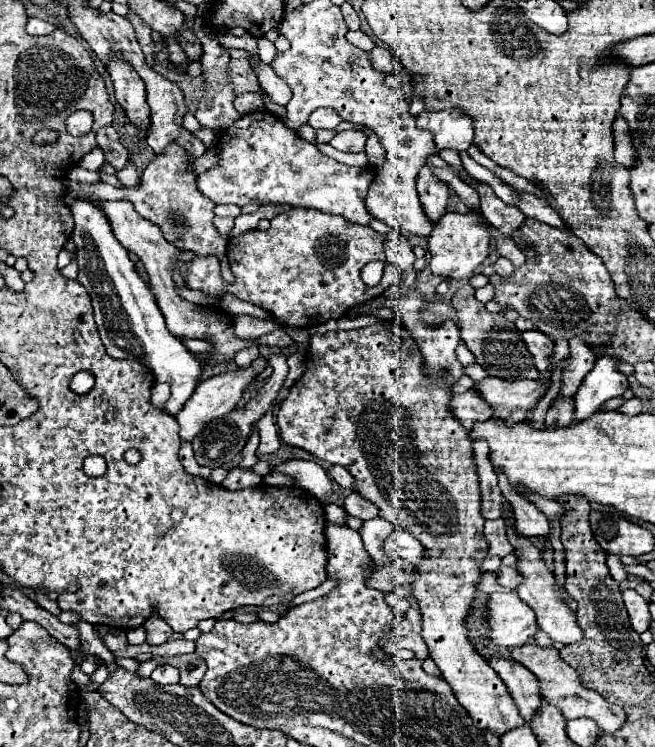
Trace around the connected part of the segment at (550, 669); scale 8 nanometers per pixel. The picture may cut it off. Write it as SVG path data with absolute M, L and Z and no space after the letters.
M526 643L526 645L520 645L520 647L514 647L510 651L512 659L522 663L524 667L528 667L536 679L540 681L540 693L542 693L542 699L554 707L558 707L562 711L562 715L566 719L578 719L578 717L590 717L598 723L600 729L604 731L618 731L626 717L624 717L624 711L622 707L618 705L612 705L608 701L602 699L602 695L586 689L580 681L578 681L578 673L560 657L560 653L554 649L554 647L540 647L536 643Z

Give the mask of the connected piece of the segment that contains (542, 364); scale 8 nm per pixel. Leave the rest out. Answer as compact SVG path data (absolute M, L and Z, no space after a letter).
M524 331L522 341L528 347L528 351L532 353L536 369L540 373L544 373L548 369L548 365L550 365L550 355L552 355L554 343L544 333L538 333L538 331Z

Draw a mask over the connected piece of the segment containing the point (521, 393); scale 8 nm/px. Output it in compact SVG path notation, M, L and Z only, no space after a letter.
M486 377L476 381L472 389L492 407L492 419L502 419L510 427L522 421L546 387L542 381L498 381L496 377Z

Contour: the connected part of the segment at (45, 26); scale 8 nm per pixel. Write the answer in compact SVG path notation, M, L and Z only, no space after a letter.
M28 19L28 25L26 25L26 31L28 35L48 35L52 33L56 27L48 21L42 21L42 19Z

